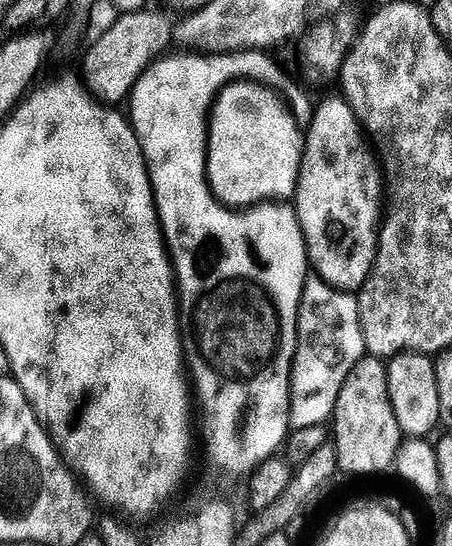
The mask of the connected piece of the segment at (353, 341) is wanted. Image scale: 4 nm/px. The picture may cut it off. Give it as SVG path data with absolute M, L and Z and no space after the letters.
M313 273L305 280L297 318L297 352L289 397L289 425L296 430L325 425L333 418L337 398L354 365L366 354L361 304L356 294L338 291Z

